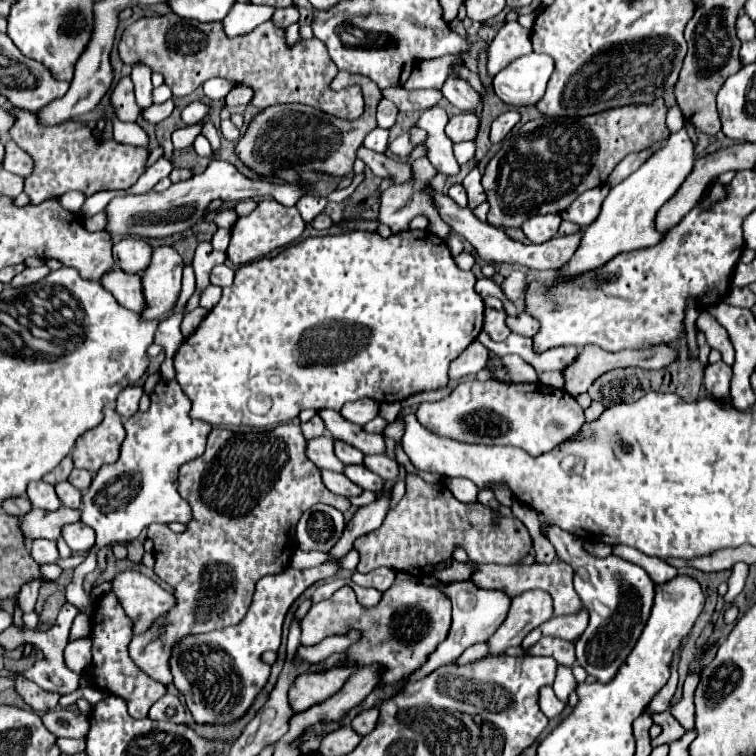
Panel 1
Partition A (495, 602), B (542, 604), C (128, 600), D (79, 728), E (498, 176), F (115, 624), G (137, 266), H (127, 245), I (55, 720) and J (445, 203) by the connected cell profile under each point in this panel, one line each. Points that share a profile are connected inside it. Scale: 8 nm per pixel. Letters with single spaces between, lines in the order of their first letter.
A
B
C
D I
E
F
G H
J

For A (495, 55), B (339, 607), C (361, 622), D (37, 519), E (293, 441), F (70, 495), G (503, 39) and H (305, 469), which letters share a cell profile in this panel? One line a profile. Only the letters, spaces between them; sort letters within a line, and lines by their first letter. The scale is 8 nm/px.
A G
B C
D
E H
F

